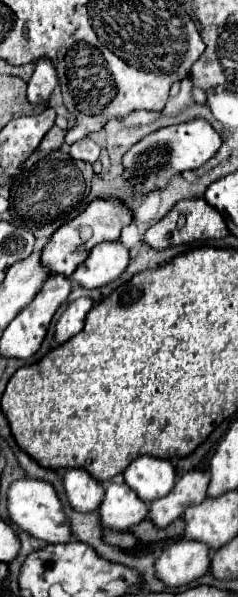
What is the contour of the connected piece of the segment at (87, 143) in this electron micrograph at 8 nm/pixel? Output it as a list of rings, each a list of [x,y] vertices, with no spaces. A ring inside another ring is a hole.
[[[83,138],[69,148],[69,154],[75,160],[85,160],[85,162],[93,164],[95,160],[99,160],[99,146],[91,138]]]

